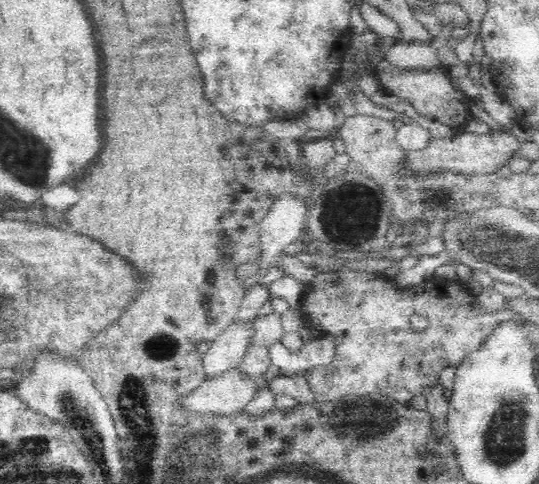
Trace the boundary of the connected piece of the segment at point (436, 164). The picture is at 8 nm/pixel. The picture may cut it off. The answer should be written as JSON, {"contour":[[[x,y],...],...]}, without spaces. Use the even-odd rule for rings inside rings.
{"contour":[[[458,128],[450,137],[431,137],[421,148],[403,150],[401,169],[407,171],[409,177],[428,177],[432,173],[442,171],[461,174],[485,174],[496,172],[500,167],[508,165],[514,153],[520,148],[520,140],[508,131],[491,131],[489,133],[469,133]]]}

